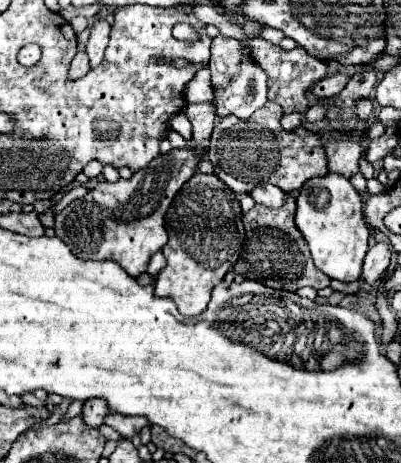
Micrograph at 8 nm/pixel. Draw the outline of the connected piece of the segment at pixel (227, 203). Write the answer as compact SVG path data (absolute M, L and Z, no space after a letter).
M196 173L174 197L166 213L166 229L170 237L162 249L166 267L154 283L156 295L174 299L182 315L196 317L206 309L212 289L238 261L244 241L240 203L216 175Z

